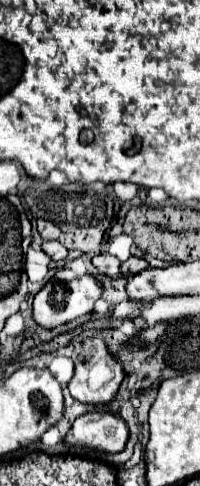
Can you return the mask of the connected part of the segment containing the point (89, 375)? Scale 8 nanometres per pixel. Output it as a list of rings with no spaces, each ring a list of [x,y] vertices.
[[[86,338],[82,342],[82,346],[78,348],[76,372],[68,386],[72,398],[76,398],[78,402],[84,402],[84,404],[90,404],[90,406],[108,406],[116,398],[122,380],[124,380],[122,366],[108,354],[104,342],[100,338]]]

